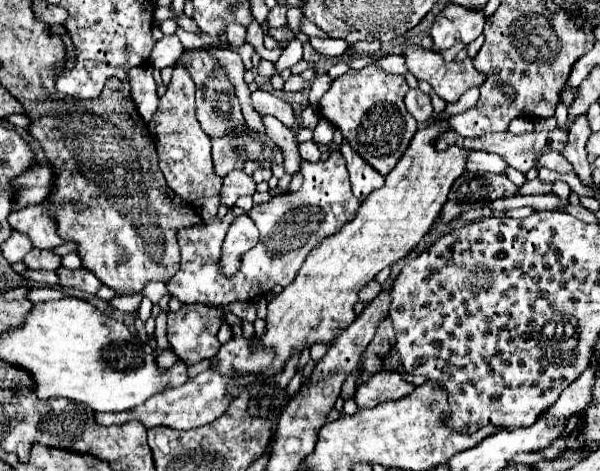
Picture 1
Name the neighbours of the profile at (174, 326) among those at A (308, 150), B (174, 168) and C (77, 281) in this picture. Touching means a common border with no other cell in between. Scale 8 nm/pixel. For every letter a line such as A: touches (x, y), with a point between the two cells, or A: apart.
A: apart
B: apart
C: apart

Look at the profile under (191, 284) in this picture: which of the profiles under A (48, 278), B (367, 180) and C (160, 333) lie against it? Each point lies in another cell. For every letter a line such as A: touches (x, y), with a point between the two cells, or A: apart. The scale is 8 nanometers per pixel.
A: apart
B: touches (348, 176)
C: apart

